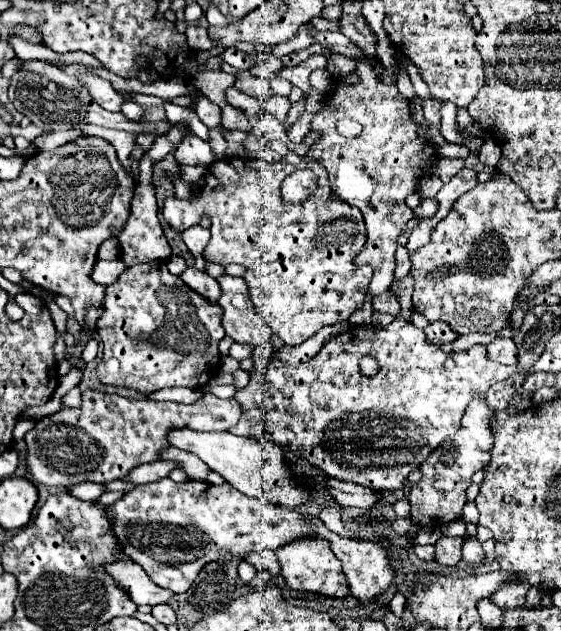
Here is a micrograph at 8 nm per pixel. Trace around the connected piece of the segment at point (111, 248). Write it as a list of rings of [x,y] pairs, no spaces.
[[[107,238],[101,246],[99,246],[99,260],[115,260],[119,256],[119,242],[115,238]]]

